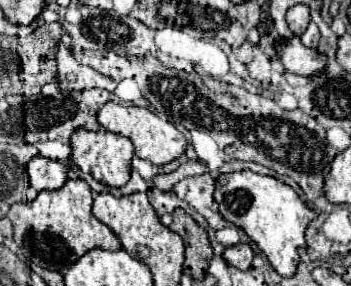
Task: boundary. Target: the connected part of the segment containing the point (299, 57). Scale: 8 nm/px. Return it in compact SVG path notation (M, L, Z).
M298 36L278 38L276 50L282 66L286 68L286 72L292 72L292 74L310 76L326 66L326 54L306 48Z

